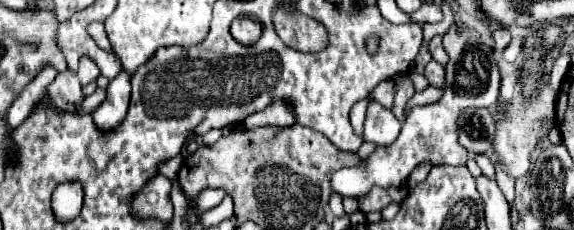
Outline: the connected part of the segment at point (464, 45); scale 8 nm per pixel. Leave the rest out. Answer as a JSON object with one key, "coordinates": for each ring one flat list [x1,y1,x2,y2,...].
{"coordinates":[[466,25,458,29,452,27,444,33,444,49,448,53,446,63,446,85,444,95,440,101,430,105,416,105,406,115,402,123,402,131,392,145,378,147,372,153,372,159,364,159,362,167,348,167,340,169,332,175,332,193,360,197,368,193,372,185,380,187,398,187,406,183,412,169,422,163,430,161,434,165,464,165,468,159,466,149,458,143,458,117,468,107,490,107,498,103,500,97,500,83,502,79,494,79,494,49,482,41,478,31,468,31]]}

